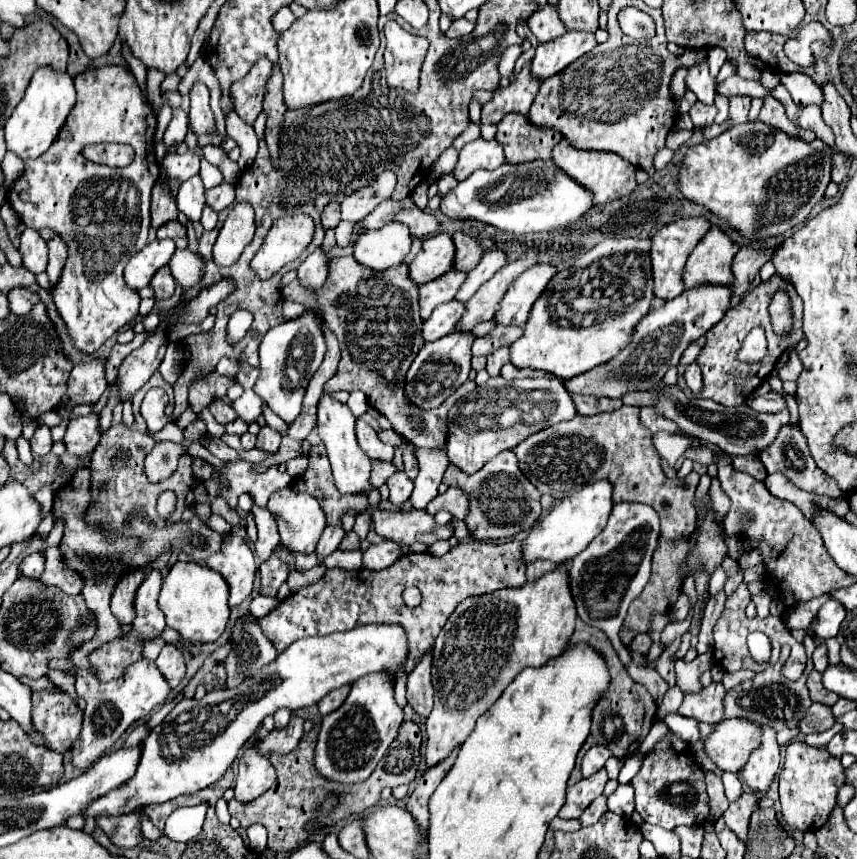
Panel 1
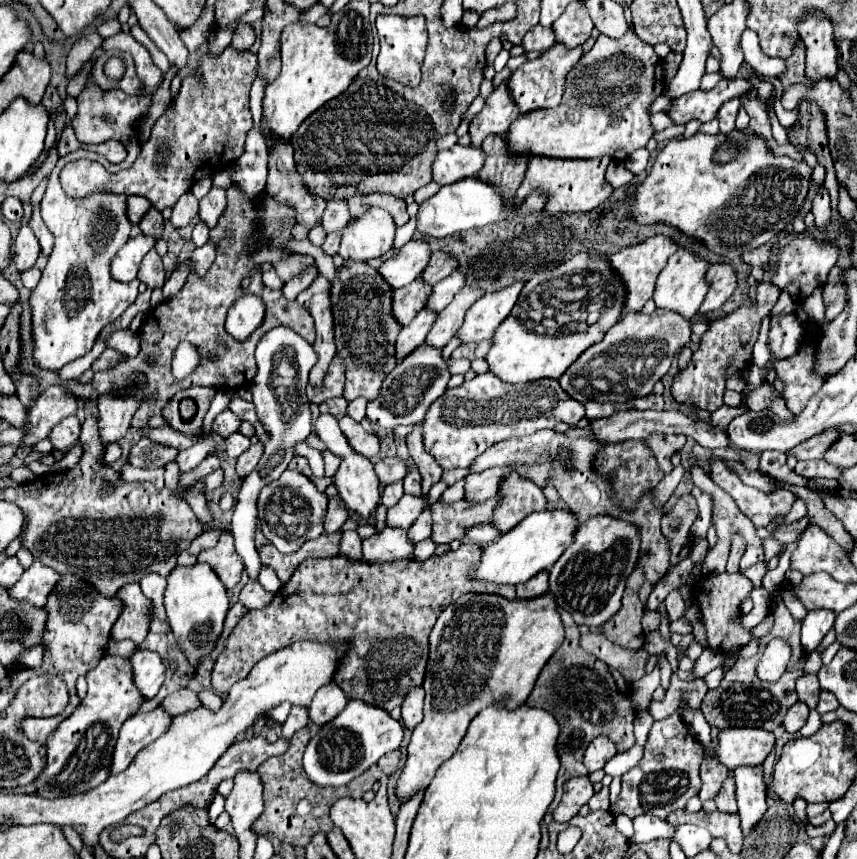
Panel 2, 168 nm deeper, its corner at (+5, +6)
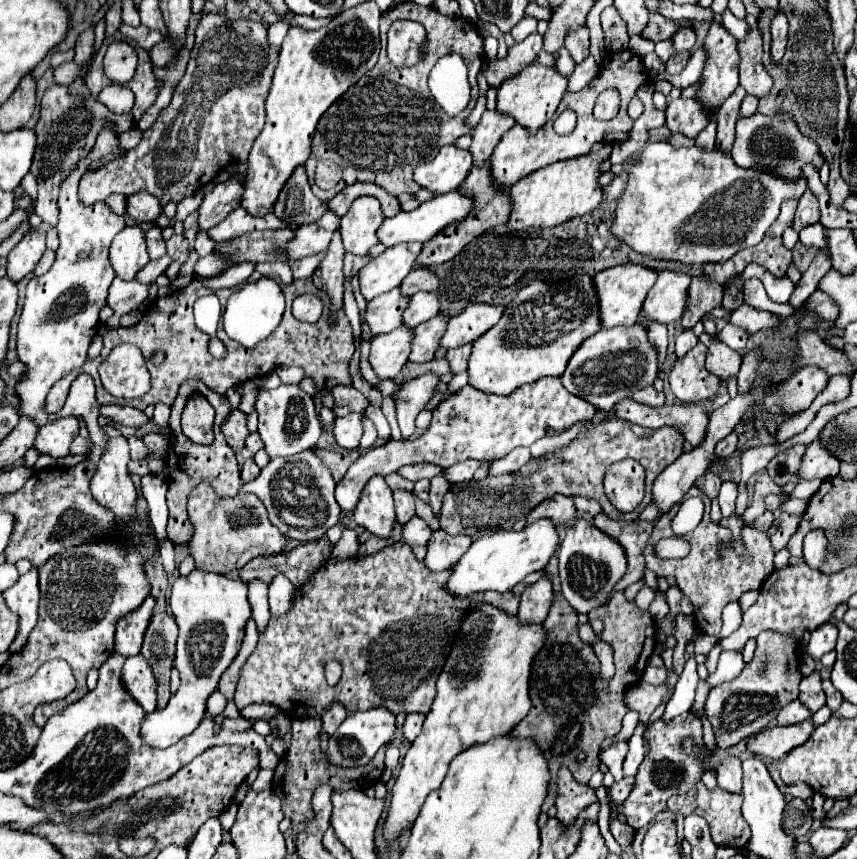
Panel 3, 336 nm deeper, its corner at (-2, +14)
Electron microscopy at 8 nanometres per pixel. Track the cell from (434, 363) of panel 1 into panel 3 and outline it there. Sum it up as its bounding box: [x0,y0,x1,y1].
[393,372,439,440]

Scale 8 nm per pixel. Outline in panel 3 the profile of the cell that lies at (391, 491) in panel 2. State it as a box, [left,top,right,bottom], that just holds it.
[393,490,415,526]

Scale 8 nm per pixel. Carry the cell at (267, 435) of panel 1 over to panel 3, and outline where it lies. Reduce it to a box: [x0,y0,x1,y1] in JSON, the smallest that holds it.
[241,458,259,482]

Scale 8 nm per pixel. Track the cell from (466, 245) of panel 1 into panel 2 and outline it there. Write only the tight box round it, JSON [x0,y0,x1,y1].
[422,250,458,284]

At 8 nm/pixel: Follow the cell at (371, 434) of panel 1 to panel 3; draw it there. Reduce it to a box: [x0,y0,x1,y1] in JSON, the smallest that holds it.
[333,414,363,450]

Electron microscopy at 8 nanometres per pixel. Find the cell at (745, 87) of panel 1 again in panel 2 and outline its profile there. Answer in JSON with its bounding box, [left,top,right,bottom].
[668,76,754,124]

